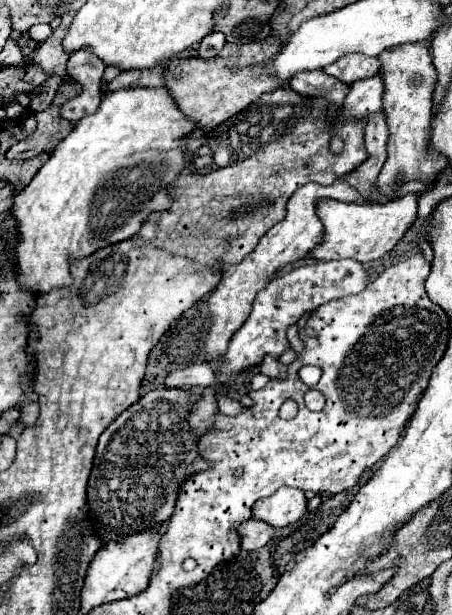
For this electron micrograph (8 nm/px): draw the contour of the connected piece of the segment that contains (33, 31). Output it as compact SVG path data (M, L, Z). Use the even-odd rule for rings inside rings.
M39 23L39 25L31 27L31 29L29 29L29 37L31 37L33 41L37 41L37 43L49 39L49 25L47 25L47 23L43 23L43 25Z

